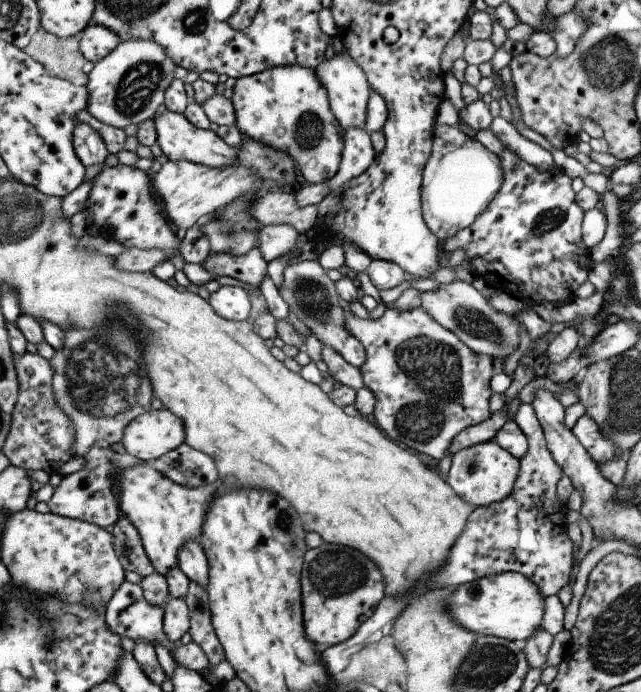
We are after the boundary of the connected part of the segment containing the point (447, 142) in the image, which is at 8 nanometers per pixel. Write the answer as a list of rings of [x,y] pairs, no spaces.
[[[435,123],[433,134],[433,149],[423,172],[421,209],[424,222],[442,242],[470,226],[476,217],[486,210],[500,188],[503,170],[496,154],[490,152],[478,139],[470,138],[456,124],[450,126]]]

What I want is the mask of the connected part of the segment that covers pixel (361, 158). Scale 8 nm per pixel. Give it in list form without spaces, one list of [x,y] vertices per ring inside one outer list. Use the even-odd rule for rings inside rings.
[[[364,129],[344,132],[341,163],[338,172],[327,181],[330,192],[340,189],[350,179],[362,175],[374,162],[374,150],[370,135]]]

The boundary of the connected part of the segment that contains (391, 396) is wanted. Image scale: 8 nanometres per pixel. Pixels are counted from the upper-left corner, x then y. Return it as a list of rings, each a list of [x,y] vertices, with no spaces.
[[[389,305],[383,316],[375,320],[360,319],[347,313],[345,323],[349,333],[362,343],[367,354],[359,370],[364,387],[368,387],[376,399],[376,425],[395,443],[442,460],[450,455],[452,439],[459,432],[490,418],[489,402],[494,393],[490,389],[490,379],[496,373],[492,358],[468,348],[456,334],[436,322],[420,305],[410,310]]]

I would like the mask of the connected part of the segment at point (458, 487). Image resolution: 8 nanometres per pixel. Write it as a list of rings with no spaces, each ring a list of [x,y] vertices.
[[[492,439],[453,454],[446,482],[462,500],[477,507],[488,507],[511,495],[518,475],[519,460]]]

